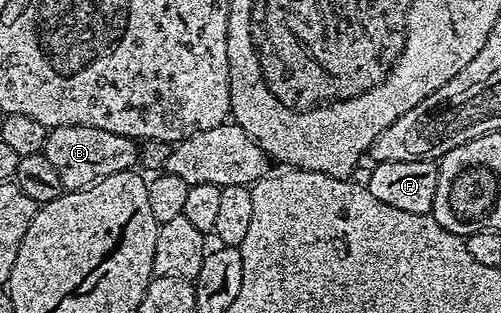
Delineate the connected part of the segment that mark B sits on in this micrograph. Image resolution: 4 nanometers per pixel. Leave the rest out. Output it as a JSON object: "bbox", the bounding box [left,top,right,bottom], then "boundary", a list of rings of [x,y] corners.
{"bbox":[42,125,140,191],"boundary":[[[62,125],[49,130],[42,154],[54,165],[58,177],[62,177],[65,191],[85,191],[98,181],[106,181],[106,177],[114,177],[114,173],[133,170],[140,147],[137,140],[122,133],[106,133],[106,129],[90,125]]]}

